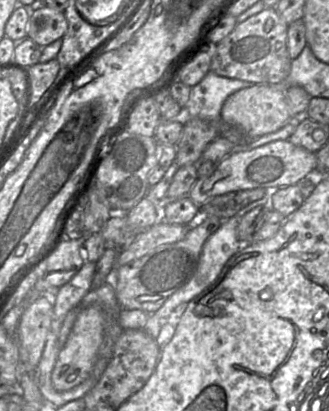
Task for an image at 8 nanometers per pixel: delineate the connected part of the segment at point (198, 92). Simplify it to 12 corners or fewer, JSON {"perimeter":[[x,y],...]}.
{"perimeter":[[212,71],[191,88],[186,118],[222,120],[225,100],[254,83]]}

